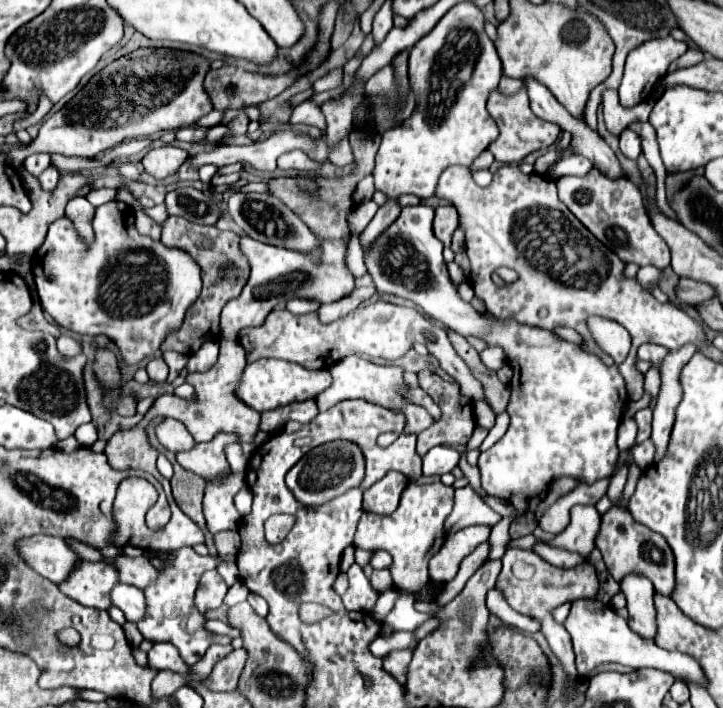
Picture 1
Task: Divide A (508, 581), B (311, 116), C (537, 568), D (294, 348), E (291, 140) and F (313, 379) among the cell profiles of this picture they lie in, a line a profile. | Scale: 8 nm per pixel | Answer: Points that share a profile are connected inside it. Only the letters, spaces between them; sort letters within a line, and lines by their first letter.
A C
B
D
E
F

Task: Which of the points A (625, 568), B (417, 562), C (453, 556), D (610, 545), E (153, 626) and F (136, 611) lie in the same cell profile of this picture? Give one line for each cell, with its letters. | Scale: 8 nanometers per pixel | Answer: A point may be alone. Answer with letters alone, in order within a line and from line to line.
A D
B
C
E
F

